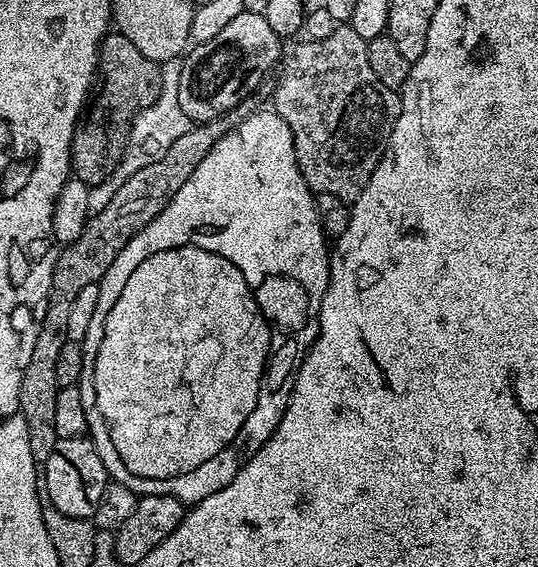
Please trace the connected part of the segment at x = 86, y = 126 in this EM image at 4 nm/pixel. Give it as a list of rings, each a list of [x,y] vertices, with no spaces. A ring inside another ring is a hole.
[[[110,32],[101,42],[99,77],[95,93],[78,121],[71,144],[72,177],[83,180],[90,188],[110,181],[117,166],[122,165],[129,149],[129,133],[137,114],[151,108],[161,95],[162,67],[155,60],[147,60],[127,36]]]

